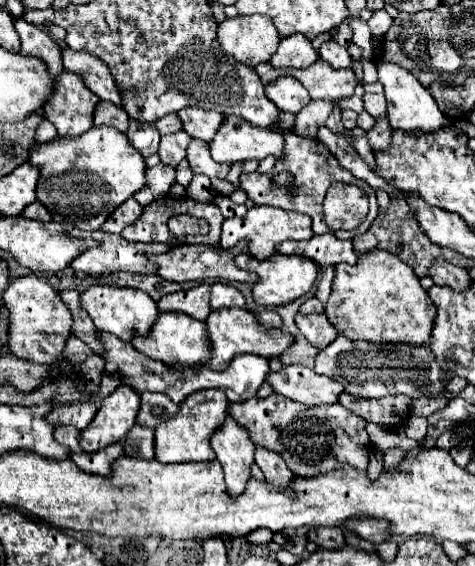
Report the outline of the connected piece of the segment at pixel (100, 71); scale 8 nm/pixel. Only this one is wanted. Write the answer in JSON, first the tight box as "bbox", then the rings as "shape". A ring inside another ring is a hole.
{"bbox":[63,48,123,106],"shape":[[[65,48],[63,50],[63,66],[65,66],[65,70],[83,76],[87,88],[95,96],[123,106],[121,92],[103,60],[87,54],[87,52],[77,52],[73,48]]]}

